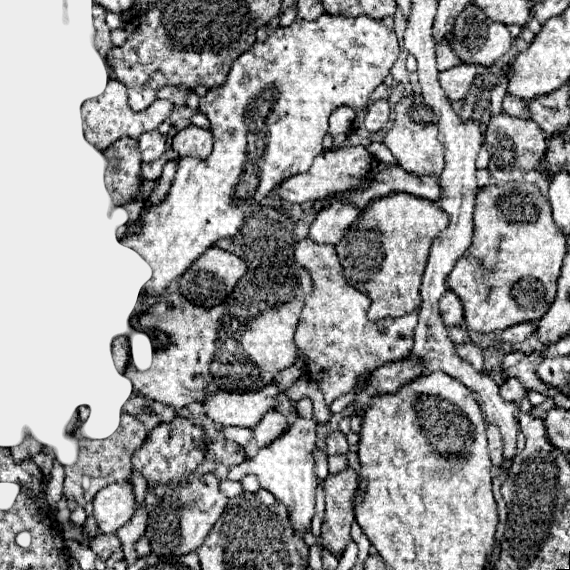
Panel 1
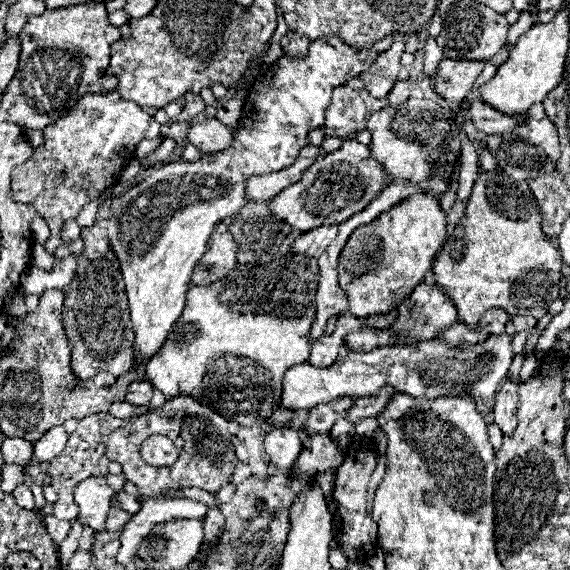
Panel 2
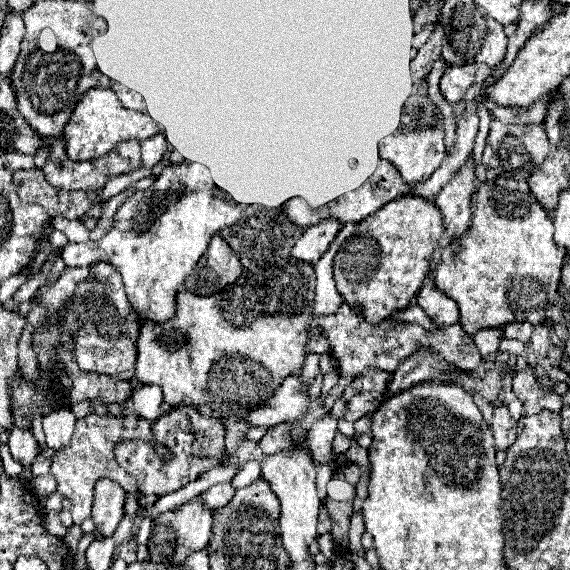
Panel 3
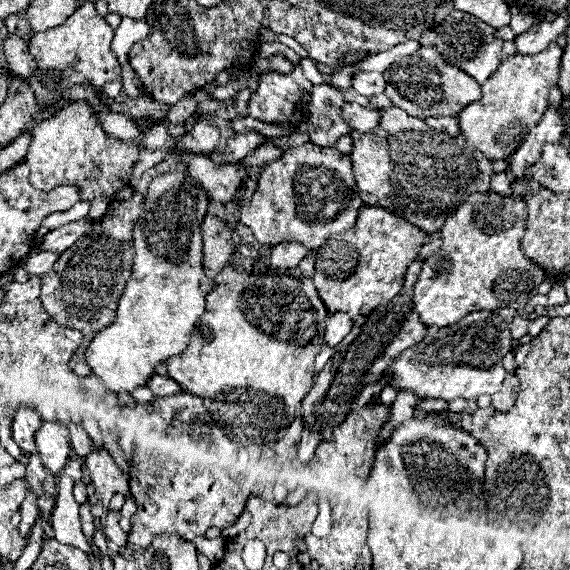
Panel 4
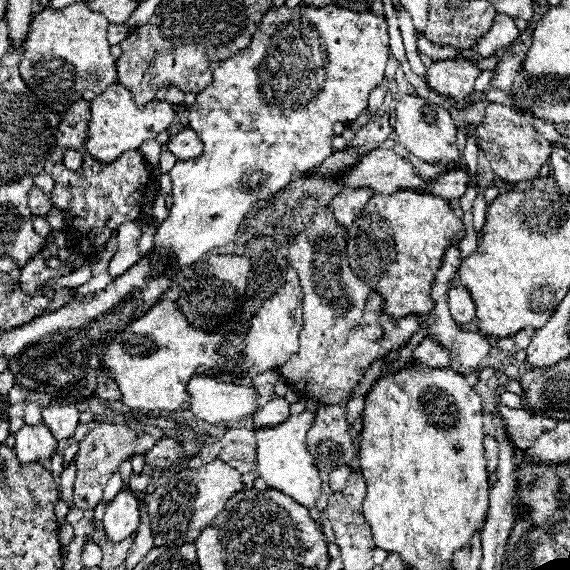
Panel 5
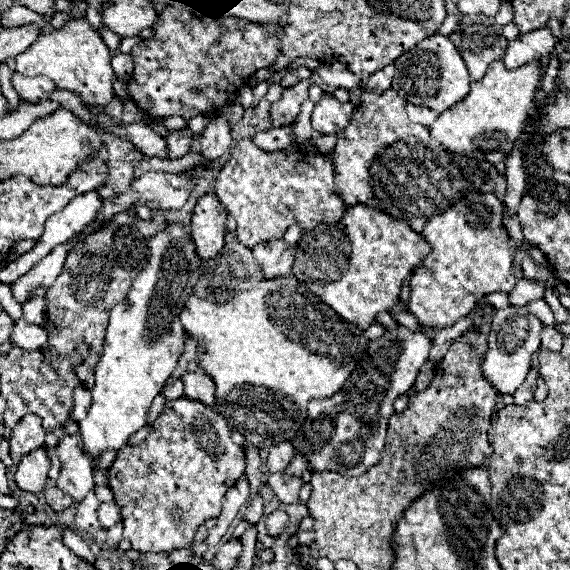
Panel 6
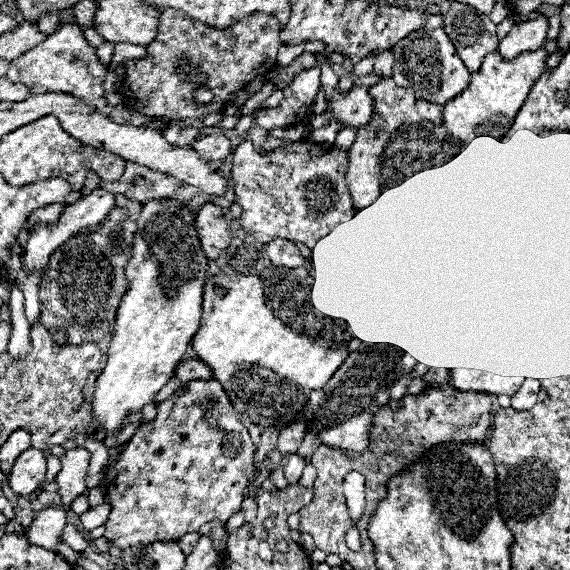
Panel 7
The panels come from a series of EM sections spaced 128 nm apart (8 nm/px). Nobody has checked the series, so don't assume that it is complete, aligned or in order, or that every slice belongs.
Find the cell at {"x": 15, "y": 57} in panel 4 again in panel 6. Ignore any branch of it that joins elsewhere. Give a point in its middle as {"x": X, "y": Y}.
{"x": 32, "y": 89}

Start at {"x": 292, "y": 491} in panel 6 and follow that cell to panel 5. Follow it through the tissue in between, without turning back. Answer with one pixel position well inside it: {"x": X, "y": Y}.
{"x": 276, "y": 412}

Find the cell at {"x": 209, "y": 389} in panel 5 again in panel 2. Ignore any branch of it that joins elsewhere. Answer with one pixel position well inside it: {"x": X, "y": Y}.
{"x": 427, "y": 368}

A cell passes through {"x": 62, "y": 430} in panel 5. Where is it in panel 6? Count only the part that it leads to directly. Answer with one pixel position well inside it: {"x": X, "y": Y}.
{"x": 32, "y": 474}

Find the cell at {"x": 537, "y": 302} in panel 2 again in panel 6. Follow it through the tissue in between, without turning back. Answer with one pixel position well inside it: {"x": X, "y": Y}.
{"x": 470, "y": 257}

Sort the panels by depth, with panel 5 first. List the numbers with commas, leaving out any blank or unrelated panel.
5, 1, 3, 2, 4, 7, 6

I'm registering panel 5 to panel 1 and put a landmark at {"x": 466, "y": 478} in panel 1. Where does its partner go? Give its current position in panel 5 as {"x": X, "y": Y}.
{"x": 470, "y": 474}

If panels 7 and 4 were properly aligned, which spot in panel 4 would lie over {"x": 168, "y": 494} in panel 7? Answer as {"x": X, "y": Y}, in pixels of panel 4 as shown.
{"x": 178, "y": 503}

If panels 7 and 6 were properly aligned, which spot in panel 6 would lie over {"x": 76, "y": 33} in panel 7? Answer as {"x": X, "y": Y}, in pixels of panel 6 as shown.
{"x": 85, "y": 18}

